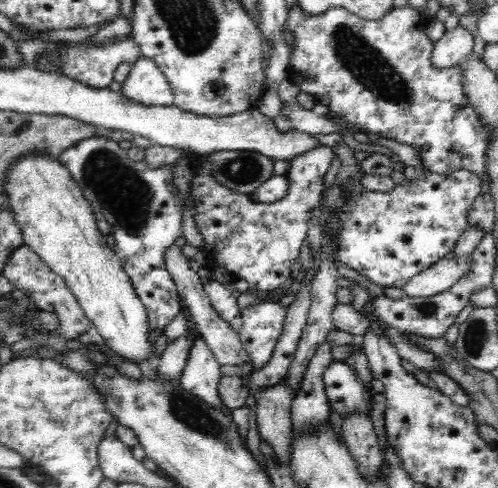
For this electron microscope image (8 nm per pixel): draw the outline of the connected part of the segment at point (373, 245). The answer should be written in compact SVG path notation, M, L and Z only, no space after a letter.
M418 168L418 180L396 186L392 192L365 191L356 200L340 207L343 219L338 230L338 258L340 262L366 276L381 287L402 288L412 277L428 269L455 247L456 241L466 230L469 210L481 192L482 179L473 172L460 169L436 174Z

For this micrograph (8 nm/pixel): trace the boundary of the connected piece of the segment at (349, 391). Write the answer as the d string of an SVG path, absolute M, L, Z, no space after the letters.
M332 360L323 372L327 402L338 414L362 412L363 416L370 412L370 400L364 384L367 383L358 375L357 368L345 360Z

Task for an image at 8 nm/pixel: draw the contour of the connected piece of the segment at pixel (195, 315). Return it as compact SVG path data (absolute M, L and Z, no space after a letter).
M172 244L166 252L164 252L164 263L166 269L170 272L172 280L176 283L177 291L181 298L185 299L186 305L192 311L192 319L196 323L196 329L200 331L205 343L213 351L213 355L221 366L231 364L232 366L244 366L244 364L251 364L250 359L246 354L246 349L243 348L239 340L239 333L230 328L229 322L222 320L218 313L211 305L210 299L204 290L204 283L198 277L198 273L190 269L189 259L182 253L182 249L175 244Z

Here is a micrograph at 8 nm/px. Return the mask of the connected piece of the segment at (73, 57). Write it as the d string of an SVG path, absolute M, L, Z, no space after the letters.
M134 34L130 36L113 36L102 39L102 42L86 42L90 46L70 46L62 50L62 58L58 64L62 64L62 76L70 77L70 80L78 81L79 84L95 89L106 89L113 81L115 68L121 62L128 62L130 65L141 56L140 45L136 43Z

